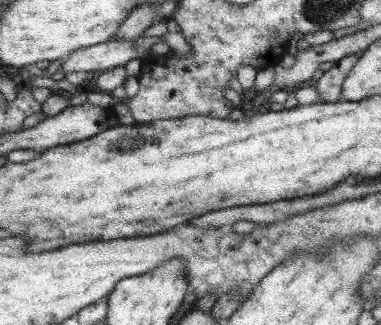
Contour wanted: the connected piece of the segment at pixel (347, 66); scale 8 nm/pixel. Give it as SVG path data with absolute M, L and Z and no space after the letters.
M361 53L351 54L335 62L335 66L325 71L317 82L317 94L324 103L337 102L343 90L345 77L353 70L353 66L361 57Z

